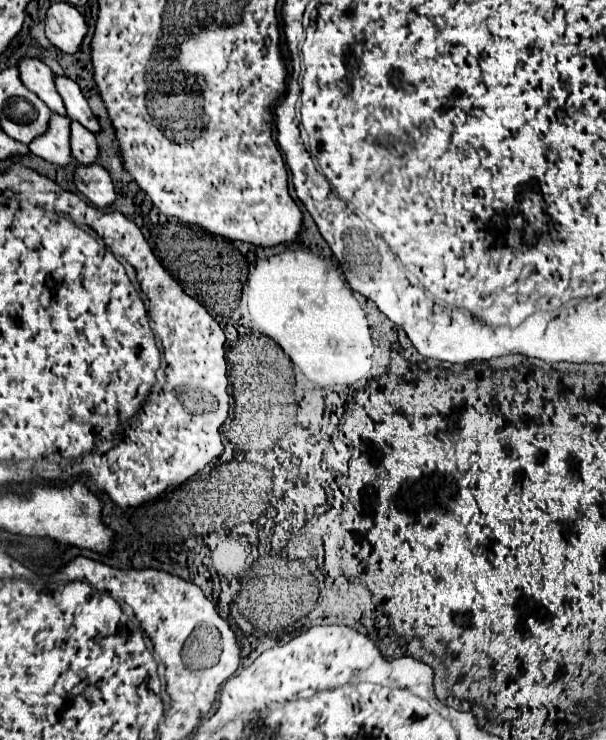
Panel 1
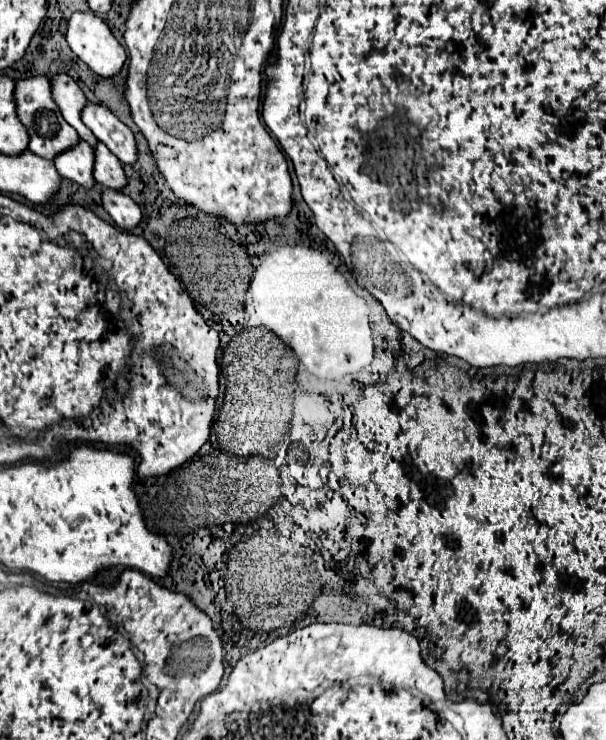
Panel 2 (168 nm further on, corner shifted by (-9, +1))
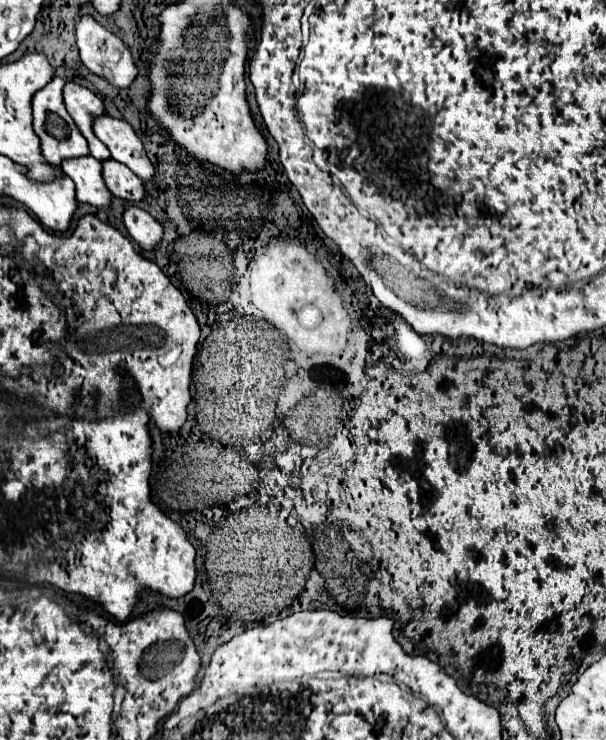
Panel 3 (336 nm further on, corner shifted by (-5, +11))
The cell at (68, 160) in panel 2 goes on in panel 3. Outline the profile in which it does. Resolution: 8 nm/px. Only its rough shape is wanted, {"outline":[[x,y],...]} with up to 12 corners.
{"outline":[[95,157],[63,161],[77,201],[109,209],[113,195]]}

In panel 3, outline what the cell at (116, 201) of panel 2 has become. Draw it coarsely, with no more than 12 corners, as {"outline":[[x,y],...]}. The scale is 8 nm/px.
{"outline":[[125,209],[129,235],[143,251],[155,251],[163,227],[149,213]]}

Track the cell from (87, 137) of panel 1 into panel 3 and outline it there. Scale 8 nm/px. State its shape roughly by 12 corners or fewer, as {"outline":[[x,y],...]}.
{"outline":[[113,159],[103,163],[103,179],[123,201],[147,197],[145,183]]}

